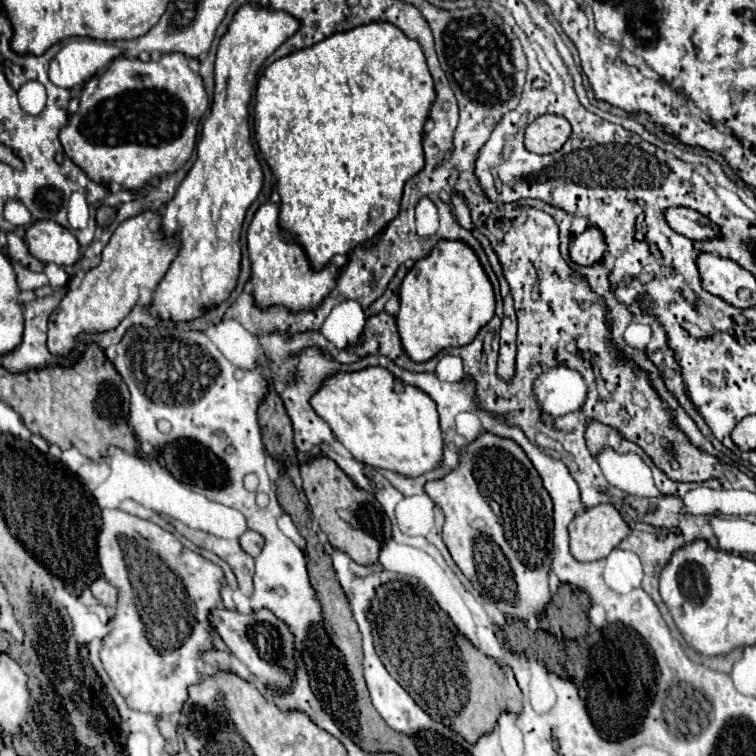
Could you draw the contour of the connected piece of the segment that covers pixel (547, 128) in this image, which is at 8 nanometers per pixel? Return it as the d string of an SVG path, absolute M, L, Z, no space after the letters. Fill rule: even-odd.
M544 114L526 128L524 144L530 152L552 154L564 146L570 134L572 134L570 122L564 116Z

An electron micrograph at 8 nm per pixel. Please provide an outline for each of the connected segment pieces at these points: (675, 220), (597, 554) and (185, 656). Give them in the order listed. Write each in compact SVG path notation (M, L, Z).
M668 208L666 222L670 224L670 228L674 228L678 234L690 240L702 242L702 240L720 238L720 228L712 220L690 208Z
M598 504L578 514L568 532L572 556L590 562L606 558L630 534L630 526L612 504Z
M102 510L98 560L102 576L120 590L114 626L100 652L106 672L130 708L158 716L180 712L188 700L188 686L200 682L204 674L200 652L212 646L212 626L208 622L208 614L212 608L222 606L220 586L226 582L222 568L184 548L170 532L162 530L154 522L136 518L124 510Z

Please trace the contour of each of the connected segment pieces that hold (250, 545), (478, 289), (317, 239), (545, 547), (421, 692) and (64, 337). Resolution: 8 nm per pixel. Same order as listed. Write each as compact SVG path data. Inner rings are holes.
M246 530L246 532L240 536L240 546L242 546L242 550L248 552L250 556L258 556L258 552L262 550L262 544L264 544L262 536L260 536L258 532L254 532L254 530Z
M438 240L428 256L408 270L400 286L396 324L402 346L414 362L426 362L450 346L468 344L492 316L494 288L476 252L462 240Z
M370 22L346 32L336 32L314 46L296 50L272 62L262 72L258 80L256 104L254 104L254 138L258 142L262 156L266 158L268 166L272 168L278 180L276 186L280 192L280 224L306 248L306 254L310 256L310 262L314 264L314 268L322 268L322 264L328 264L336 254L348 254L354 246L372 240L398 214L402 188L406 180L424 168L422 134L424 134L424 124L428 120L434 100L436 100L436 88L426 64L422 46L416 40L408 38L398 26L390 22Z
M484 432L480 434L476 440L472 440L470 444L466 444L464 448L464 454L460 454L460 462L454 470L450 470L444 478L440 480L432 480L428 482L426 486L426 494L442 508L444 516L446 516L446 522L444 522L444 544L448 546L450 554L452 554L452 560L456 562L456 566L462 570L462 574L474 584L474 588L482 594L488 594L488 598L492 602L496 602L498 610L504 614L504 616L512 616L512 618L522 618L522 620L528 620L530 614L536 614L540 616L544 606L550 602L550 588L548 588L548 572L550 572L550 550L552 550L552 528L554 528L554 522L552 522L552 498L550 494L546 492L544 484L542 484L542 478L538 476L536 468L532 466L530 458L526 456L526 452L510 438L502 438L502 436L496 436L492 432Z
M382 584L370 602L368 620L372 624L374 648L390 676L394 676L402 688L410 692L416 704L422 706L432 718L454 728L468 742L476 742L482 734L492 732L500 712L522 712L522 692L516 684L512 668L498 664L494 658L486 656L480 648L468 642L438 602L428 596L428 592L418 592L410 584Z
M144 210L124 220L110 242L102 250L102 260L96 268L88 270L80 288L70 290L48 322L48 348L54 354L68 354L74 346L74 338L80 332L104 332L128 316L130 308L138 302L142 290L154 290L170 268L180 250L180 240L164 232L162 224L150 230L150 220L160 220L158 212ZM134 272L150 272L150 276L134 276Z

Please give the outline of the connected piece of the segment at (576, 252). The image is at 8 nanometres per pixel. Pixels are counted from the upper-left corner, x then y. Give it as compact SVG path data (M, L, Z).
M588 226L582 234L574 238L574 244L570 246L572 262L582 266L590 266L602 260L604 252L606 252L606 240L604 232L598 226Z

